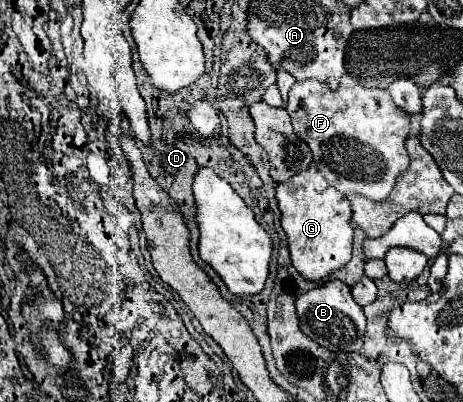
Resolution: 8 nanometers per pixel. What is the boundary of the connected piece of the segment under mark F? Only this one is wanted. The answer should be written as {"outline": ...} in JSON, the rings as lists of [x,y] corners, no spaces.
{"outline":[[[344,74],[340,78],[340,86],[336,90],[316,80],[296,82],[288,94],[286,112],[292,118],[294,132],[310,146],[318,170],[336,190],[344,194],[360,194],[374,202],[382,202],[394,190],[396,178],[410,166],[410,156],[406,152],[406,138],[410,134],[410,114],[398,108],[386,90],[368,90],[360,86],[358,80],[350,74]]]}

